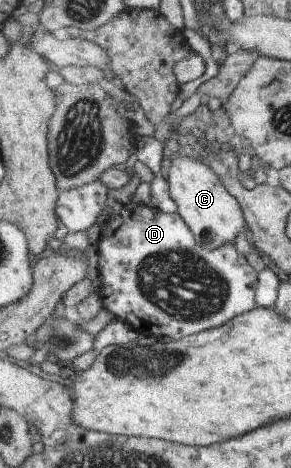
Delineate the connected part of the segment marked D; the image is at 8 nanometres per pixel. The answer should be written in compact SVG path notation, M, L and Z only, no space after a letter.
M126 205L124 223L115 230L105 230L96 252L100 254L100 299L103 306L117 319L128 323L139 333L181 340L202 331L222 327L230 319L238 318L256 307L259 272L240 254L235 243L226 243L210 251L197 242L189 224L178 212L164 213L153 205Z

